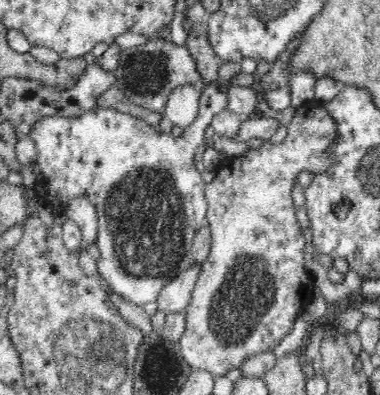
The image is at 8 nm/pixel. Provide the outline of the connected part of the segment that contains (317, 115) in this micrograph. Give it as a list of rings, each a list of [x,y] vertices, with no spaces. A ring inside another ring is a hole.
[[[314,98],[312,101],[308,101],[302,108],[300,108],[297,112],[294,113],[293,118],[287,126],[287,134],[286,137],[282,142],[279,143],[279,145],[272,145],[272,144],[263,144],[259,149],[257,150],[249,150],[247,151],[243,156],[240,157],[232,157],[227,158],[222,166],[212,175],[208,176],[208,184],[205,187],[205,200],[208,204],[207,209],[207,220],[206,224],[211,229],[211,249],[208,255],[208,258],[203,262],[201,266],[201,272],[198,276],[198,281],[196,282],[194,291],[192,292],[191,300],[185,308],[185,331],[183,335],[181,336],[179,342],[180,342],[180,350],[182,353],[182,356],[185,358],[185,361],[191,366],[193,369],[200,369],[201,371],[208,371],[211,372],[215,377],[226,375],[226,373],[229,370],[234,370],[234,368],[238,368],[251,354],[258,354],[258,352],[266,352],[266,350],[273,350],[274,346],[276,346],[276,342],[280,342],[286,334],[292,330],[292,326],[294,326],[294,322],[296,322],[296,318],[298,318],[298,314],[301,314],[307,304],[310,301],[310,290],[313,289],[315,286],[314,280],[310,278],[309,272],[306,270],[308,268],[308,262],[306,262],[306,258],[304,258],[304,247],[307,246],[307,242],[304,239],[304,236],[302,234],[302,226],[300,225],[300,222],[298,222],[296,218],[296,208],[294,206],[294,202],[292,199],[292,189],[294,188],[295,182],[297,182],[297,177],[300,172],[310,172],[313,175],[323,174],[326,173],[329,169],[332,169],[332,166],[335,164],[333,162],[333,158],[331,158],[331,147],[334,144],[334,140],[336,140],[337,132],[336,132],[336,121],[332,120],[332,115],[328,113],[328,110],[326,110],[326,107],[324,107],[324,104],[320,102],[318,99]]]

